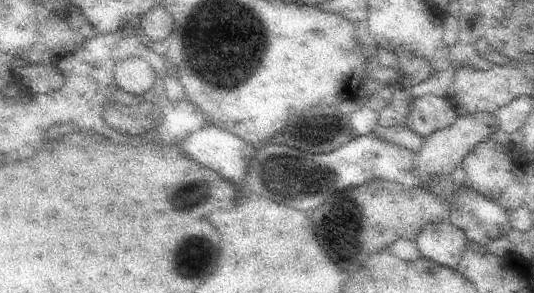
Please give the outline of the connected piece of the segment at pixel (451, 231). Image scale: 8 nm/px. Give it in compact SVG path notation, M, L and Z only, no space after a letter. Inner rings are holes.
M449 220L427 224L417 240L422 257L452 270L458 268L469 244L464 232Z

